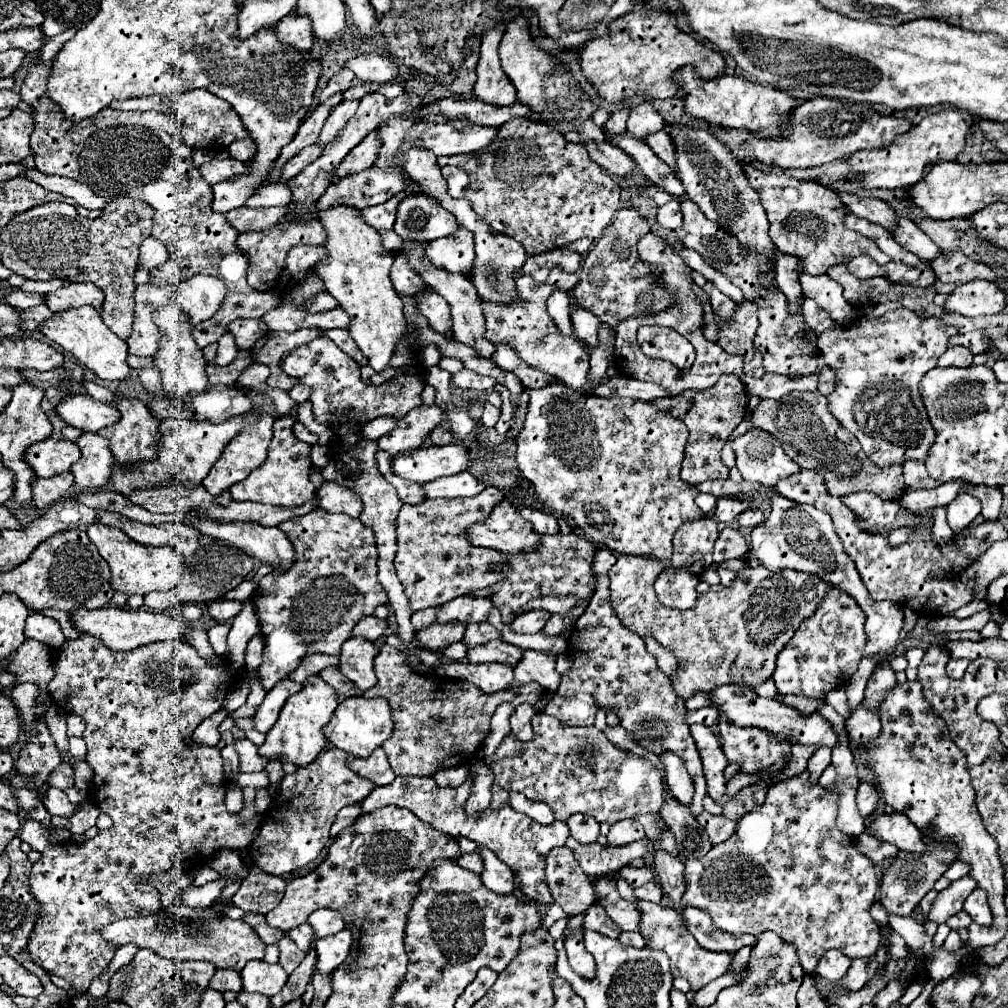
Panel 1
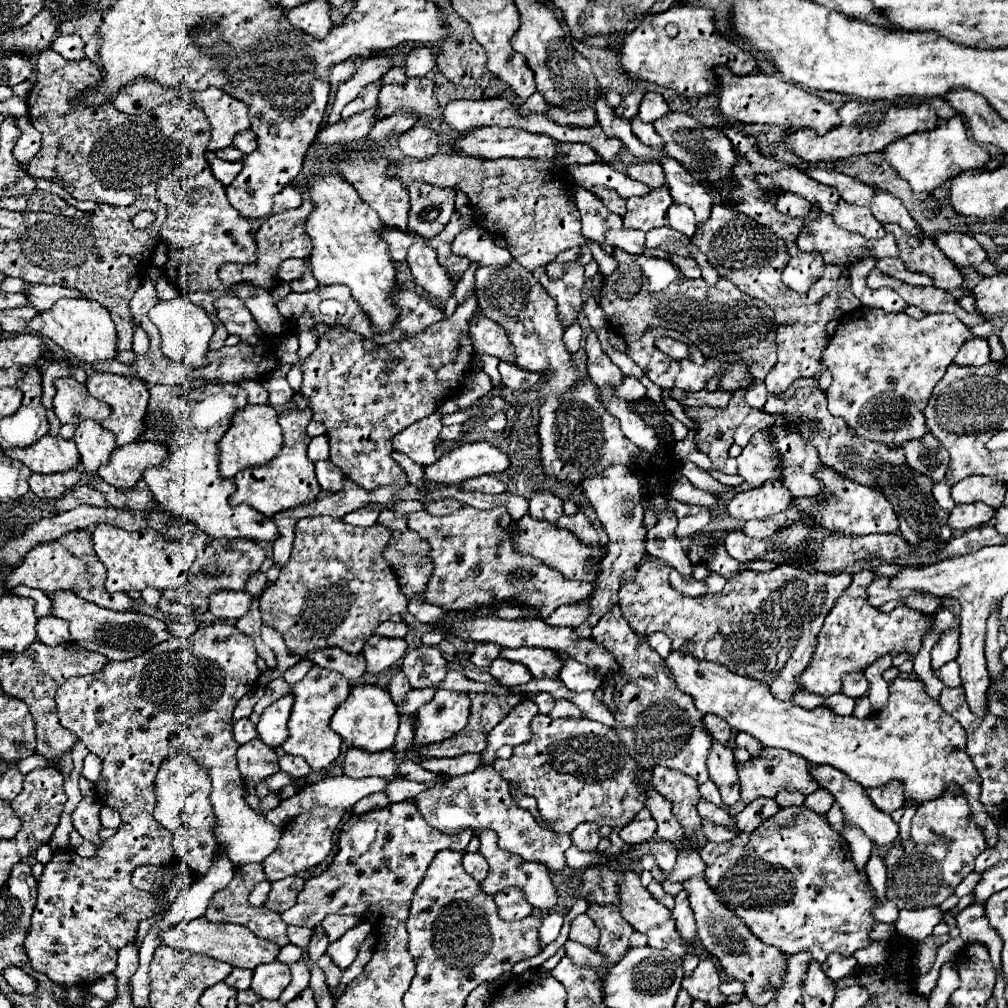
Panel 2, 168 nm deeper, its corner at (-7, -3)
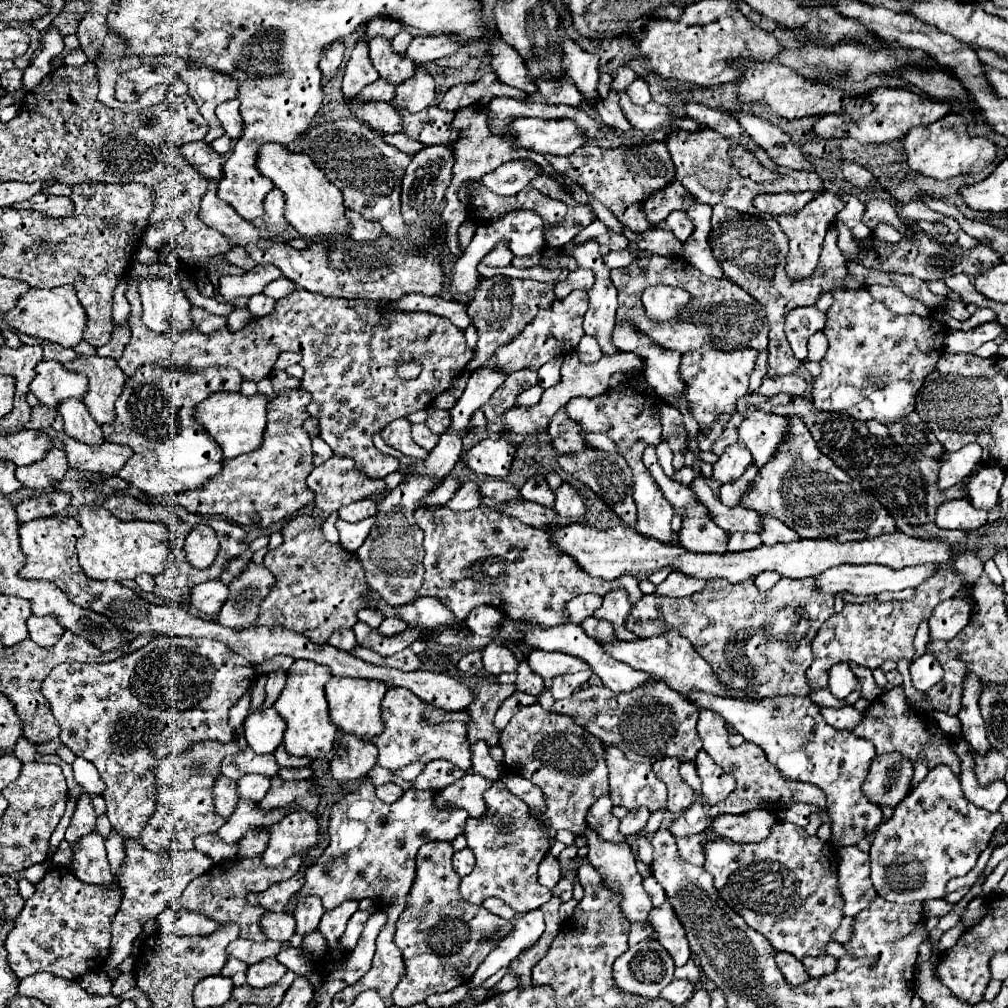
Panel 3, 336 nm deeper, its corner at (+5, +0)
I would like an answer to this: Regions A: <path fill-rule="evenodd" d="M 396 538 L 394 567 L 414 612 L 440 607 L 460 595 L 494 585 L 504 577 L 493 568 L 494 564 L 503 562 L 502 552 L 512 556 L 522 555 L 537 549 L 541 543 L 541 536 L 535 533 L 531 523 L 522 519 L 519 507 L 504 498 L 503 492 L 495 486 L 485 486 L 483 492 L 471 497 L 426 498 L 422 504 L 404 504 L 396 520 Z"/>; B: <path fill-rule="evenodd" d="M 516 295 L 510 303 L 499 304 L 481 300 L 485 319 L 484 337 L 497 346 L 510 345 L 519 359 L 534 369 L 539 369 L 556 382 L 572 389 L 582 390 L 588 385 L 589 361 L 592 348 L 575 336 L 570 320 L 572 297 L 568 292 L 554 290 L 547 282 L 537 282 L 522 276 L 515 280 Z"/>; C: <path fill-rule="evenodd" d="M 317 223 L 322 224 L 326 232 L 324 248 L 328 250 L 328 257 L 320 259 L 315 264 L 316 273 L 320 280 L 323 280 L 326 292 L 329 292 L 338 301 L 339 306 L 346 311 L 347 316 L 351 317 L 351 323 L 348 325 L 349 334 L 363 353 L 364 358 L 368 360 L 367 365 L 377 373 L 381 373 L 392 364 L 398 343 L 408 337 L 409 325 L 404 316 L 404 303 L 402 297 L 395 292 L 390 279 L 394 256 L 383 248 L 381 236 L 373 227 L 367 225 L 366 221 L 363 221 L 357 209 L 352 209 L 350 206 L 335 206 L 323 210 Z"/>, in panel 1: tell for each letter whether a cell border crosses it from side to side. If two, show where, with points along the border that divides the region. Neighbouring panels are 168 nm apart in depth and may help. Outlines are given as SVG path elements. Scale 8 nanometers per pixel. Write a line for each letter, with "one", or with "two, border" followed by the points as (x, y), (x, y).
A: two, border (503, 497), (483, 520), (473, 523), (465, 532), (466, 538), (474, 545), (501, 552)
B: two, border (554, 290), (545, 302), (547, 313), (560, 330), (567, 335), (573, 334)
C: one

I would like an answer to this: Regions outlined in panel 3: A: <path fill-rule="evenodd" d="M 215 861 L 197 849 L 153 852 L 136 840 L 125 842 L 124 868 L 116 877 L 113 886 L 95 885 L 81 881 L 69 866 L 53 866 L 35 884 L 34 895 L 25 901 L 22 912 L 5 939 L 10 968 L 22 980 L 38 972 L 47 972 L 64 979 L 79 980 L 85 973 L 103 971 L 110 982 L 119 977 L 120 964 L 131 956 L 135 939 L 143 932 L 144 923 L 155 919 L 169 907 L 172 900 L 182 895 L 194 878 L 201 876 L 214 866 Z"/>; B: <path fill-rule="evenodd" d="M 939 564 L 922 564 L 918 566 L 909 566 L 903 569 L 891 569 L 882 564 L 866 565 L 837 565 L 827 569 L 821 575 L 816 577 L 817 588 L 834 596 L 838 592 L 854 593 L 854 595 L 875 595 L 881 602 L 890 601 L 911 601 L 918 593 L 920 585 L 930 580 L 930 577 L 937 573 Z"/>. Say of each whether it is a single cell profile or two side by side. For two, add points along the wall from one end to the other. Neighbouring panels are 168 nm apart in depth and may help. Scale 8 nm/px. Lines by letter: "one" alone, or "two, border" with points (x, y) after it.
A: two, border (116, 883), (123, 892), (119, 907), (111, 918), (108, 953), (102, 970)
B: two, border (917, 589), (907, 587), (902, 590), (883, 591), (876, 595)

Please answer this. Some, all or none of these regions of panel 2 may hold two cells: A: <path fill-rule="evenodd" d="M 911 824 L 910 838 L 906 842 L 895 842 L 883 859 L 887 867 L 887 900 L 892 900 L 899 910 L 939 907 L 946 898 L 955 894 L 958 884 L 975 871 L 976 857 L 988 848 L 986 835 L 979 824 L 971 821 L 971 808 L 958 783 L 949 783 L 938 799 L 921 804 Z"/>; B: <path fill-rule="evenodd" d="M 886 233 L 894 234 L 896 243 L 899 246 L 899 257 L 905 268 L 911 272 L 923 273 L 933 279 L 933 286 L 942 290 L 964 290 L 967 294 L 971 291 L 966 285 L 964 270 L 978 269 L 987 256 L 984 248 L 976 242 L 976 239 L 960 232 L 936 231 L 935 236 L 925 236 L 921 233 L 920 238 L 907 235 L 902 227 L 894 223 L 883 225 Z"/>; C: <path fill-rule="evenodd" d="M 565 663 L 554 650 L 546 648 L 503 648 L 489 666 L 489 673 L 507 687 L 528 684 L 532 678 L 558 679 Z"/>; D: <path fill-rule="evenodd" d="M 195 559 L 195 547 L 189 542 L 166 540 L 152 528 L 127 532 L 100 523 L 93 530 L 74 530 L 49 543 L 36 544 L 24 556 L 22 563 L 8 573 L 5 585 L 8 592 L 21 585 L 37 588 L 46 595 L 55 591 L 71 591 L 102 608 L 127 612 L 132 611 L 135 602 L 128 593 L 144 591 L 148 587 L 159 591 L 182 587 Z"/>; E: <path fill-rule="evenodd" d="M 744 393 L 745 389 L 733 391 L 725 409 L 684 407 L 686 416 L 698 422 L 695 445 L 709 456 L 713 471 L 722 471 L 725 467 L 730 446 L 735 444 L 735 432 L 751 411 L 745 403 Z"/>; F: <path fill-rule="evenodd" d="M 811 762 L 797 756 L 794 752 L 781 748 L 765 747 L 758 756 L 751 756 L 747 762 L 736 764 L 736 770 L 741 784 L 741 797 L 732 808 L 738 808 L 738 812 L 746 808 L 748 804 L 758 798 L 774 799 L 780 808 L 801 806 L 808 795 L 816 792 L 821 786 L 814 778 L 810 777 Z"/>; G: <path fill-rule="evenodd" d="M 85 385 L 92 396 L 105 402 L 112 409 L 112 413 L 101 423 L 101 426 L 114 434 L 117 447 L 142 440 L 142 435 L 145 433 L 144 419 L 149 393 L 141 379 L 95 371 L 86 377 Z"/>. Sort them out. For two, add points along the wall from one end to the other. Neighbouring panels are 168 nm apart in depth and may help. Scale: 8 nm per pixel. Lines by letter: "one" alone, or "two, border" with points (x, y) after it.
A: one
B: two, border (933, 237), (932, 239), (937, 247), (963, 270)
C: two, border (499, 657), (521, 663), (534, 677)
D: two, border (92, 530), (93, 552), (105, 568), (104, 587), (110, 592), (123, 591), (127, 593)
E: one
F: two, border (807, 796), (801, 791), (782, 789), (774, 799)
G: one

